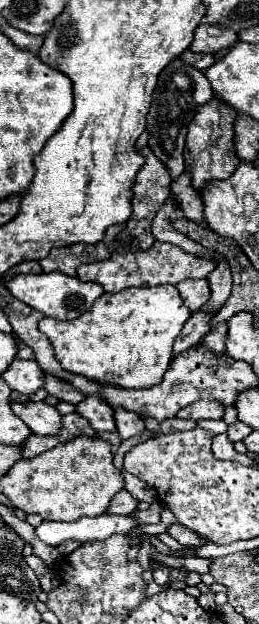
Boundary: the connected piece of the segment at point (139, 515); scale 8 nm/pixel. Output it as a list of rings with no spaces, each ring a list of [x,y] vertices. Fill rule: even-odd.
[[[154,502],[148,510],[135,510],[130,514],[130,516],[138,525],[157,524],[160,522],[160,504],[159,502]]]

